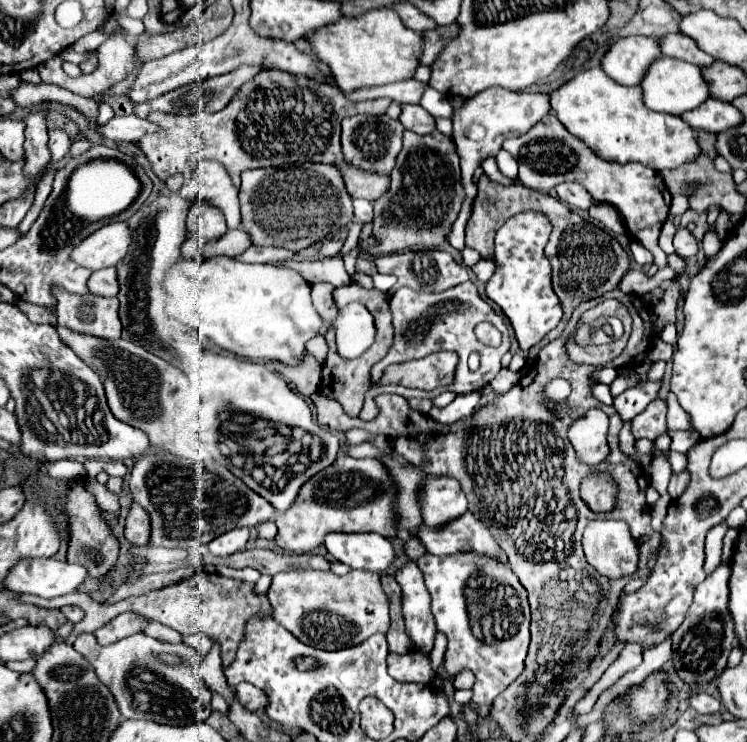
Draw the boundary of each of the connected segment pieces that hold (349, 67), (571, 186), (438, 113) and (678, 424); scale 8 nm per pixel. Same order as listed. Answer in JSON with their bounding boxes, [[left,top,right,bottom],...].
[[310,7,424,91],[555,182,594,209],[420,87,454,119],[668,395,692,431]]

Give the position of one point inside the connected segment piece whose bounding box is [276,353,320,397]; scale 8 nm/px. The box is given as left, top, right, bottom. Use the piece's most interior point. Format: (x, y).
(306, 378)

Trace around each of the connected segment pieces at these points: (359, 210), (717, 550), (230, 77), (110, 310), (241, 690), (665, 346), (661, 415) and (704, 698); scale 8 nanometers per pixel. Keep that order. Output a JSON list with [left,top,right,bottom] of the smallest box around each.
[[353,199,374,224],[704,523,728,573],[136,67,264,117],[54,287,122,339],[236,683,268,711],[648,339,674,361],[632,399,666,439],[690,693,720,713]]

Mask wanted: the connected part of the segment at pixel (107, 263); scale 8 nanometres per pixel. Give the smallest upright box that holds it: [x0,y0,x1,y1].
[72,223,130,269]

